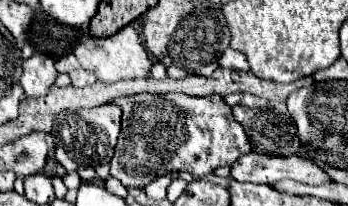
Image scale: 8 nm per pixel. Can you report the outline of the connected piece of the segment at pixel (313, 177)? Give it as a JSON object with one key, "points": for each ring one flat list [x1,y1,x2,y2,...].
{"points":[[250,153,232,165,232,177,240,183,278,183,282,179,296,179,308,185,330,185,332,179,314,161,300,155,292,157,264,157]]}

